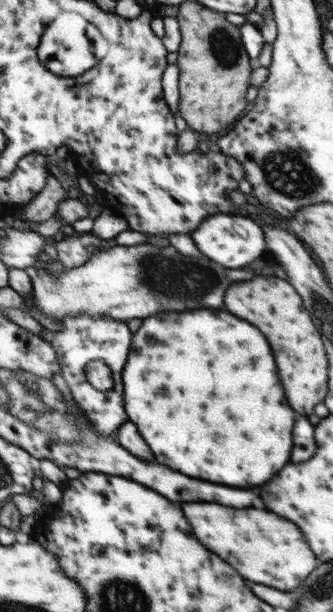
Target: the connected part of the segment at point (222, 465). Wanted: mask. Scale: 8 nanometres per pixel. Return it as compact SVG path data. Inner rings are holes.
M218 309L148 317L132 336L121 378L129 419L136 423L156 461L178 473L228 487L250 487L270 481L290 461L296 413L280 389L266 337L248 321Z

